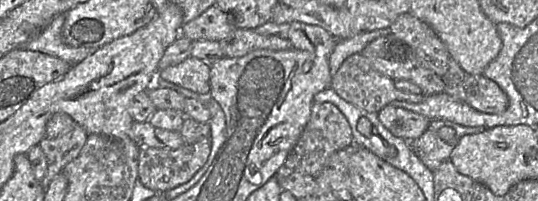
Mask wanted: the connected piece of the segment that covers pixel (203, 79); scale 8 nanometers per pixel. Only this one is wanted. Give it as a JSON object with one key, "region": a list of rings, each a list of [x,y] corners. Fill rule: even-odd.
{"region":[[[192,56],[180,64],[159,70],[157,78],[167,81],[198,94],[210,92],[211,66]]]}

